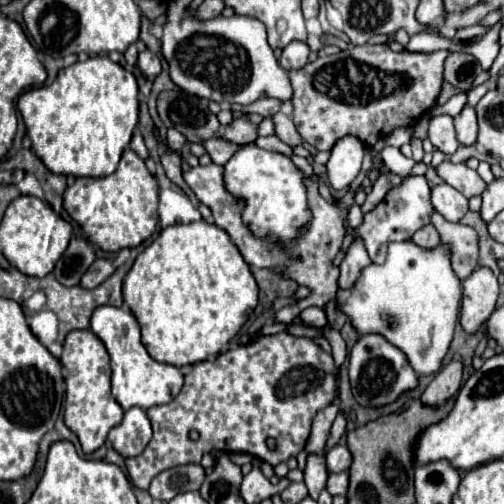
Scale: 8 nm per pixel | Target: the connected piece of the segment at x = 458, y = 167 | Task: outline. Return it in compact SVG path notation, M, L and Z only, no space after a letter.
M443 160L435 172L443 178L443 182L447 182L449 186L453 186L455 190L459 190L465 198L471 198L471 196L479 196L483 190L485 190L485 182L481 180L481 176L467 168L465 164L453 164L449 160Z

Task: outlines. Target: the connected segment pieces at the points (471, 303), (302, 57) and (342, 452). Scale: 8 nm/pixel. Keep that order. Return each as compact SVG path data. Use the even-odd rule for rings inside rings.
M479 266L463 280L463 302L461 302L461 326L473 334L481 324L487 322L495 310L499 296L497 276L487 266Z
M295 40L283 48L279 62L285 70L291 70L291 68L303 68L307 64L307 58L309 58L309 46L305 42Z
M333 446L327 452L327 470L329 472L345 472L351 466L351 452L347 446Z

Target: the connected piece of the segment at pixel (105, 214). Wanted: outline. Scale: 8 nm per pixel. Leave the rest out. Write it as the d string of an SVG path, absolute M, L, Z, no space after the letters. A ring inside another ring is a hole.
M125 150L115 174L103 178L77 178L75 184L63 194L63 208L101 250L119 252L121 248L135 248L157 228L157 180L149 174L145 162L133 150Z

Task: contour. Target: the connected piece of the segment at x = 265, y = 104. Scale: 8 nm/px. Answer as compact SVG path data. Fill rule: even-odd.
M259 98L257 102L249 104L249 106L239 106L239 104L231 104L231 110L233 112L255 112L255 114L261 114L261 116L275 116L281 108L281 102L275 100L275 98Z

